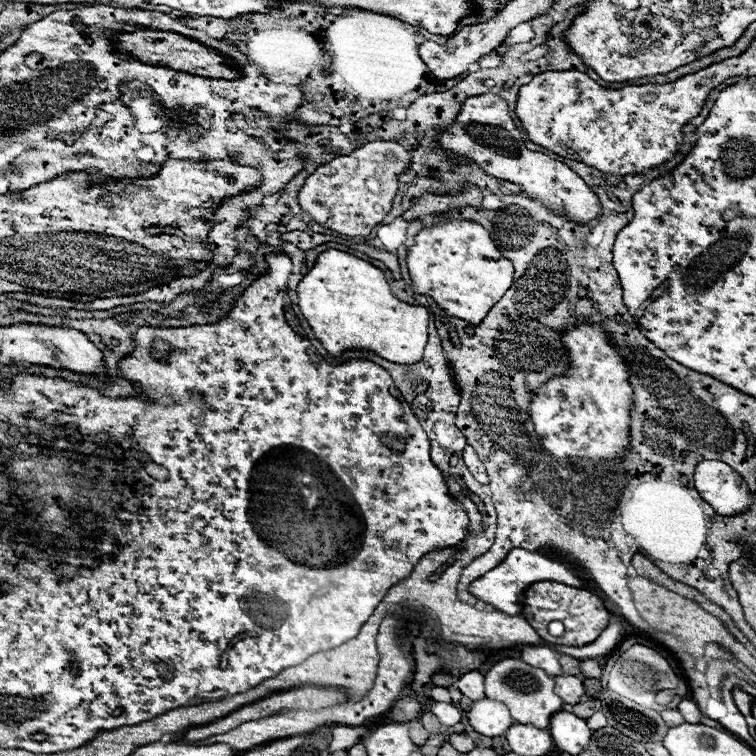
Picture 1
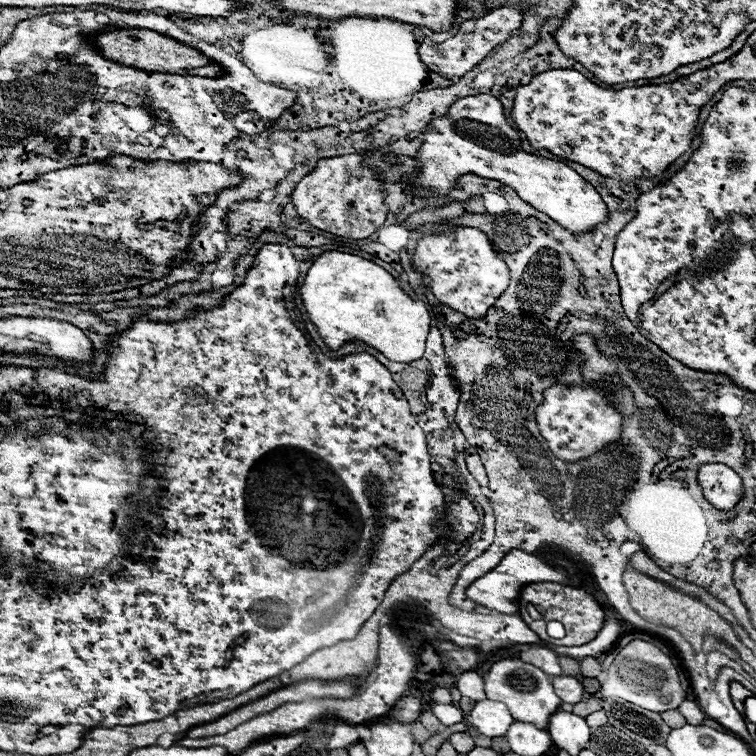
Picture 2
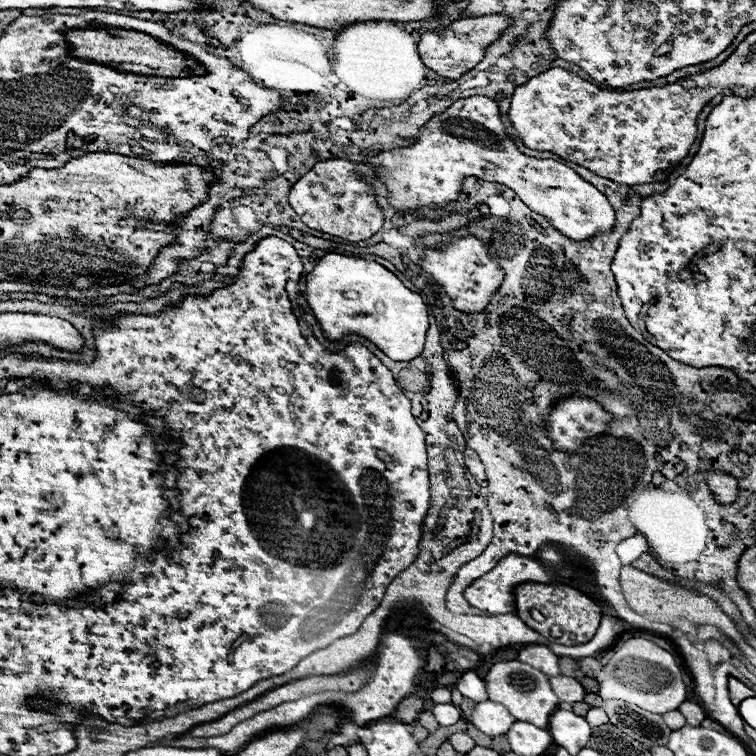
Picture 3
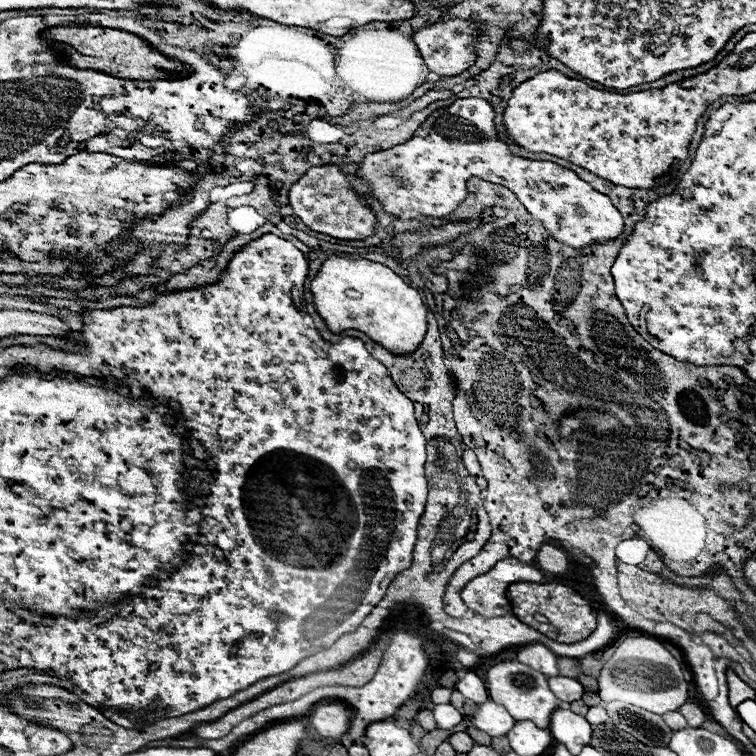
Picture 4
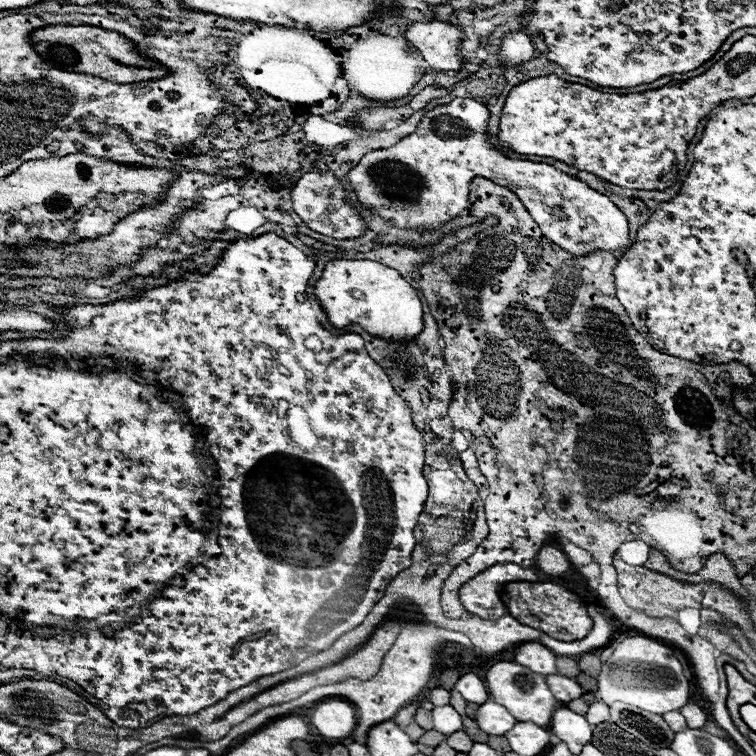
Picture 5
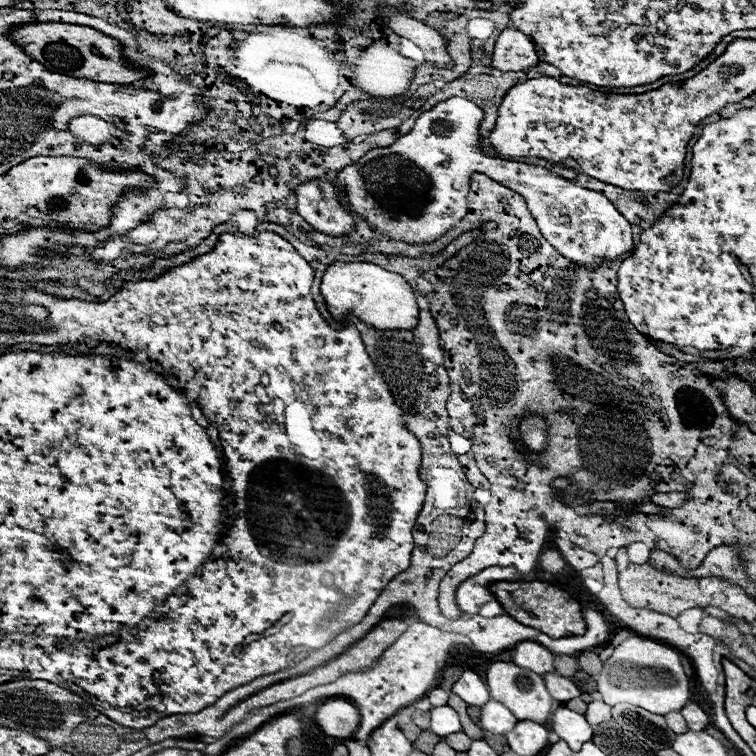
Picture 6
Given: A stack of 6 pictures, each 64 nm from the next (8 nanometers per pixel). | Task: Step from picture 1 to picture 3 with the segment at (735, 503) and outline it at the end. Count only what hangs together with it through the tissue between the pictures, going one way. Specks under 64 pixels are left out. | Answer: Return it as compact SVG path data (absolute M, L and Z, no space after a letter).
M710 472L708 474L708 486L714 490L714 496L718 498L718 502L722 504L730 504L736 498L736 490L738 490L738 482L724 472Z

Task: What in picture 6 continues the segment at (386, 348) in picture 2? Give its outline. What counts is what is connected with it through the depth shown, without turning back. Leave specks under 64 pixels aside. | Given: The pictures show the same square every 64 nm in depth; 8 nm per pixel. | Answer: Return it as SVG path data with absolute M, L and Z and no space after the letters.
M334 262L326 268L322 286L320 286L328 310L334 318L342 320L348 314L354 314L362 322L370 322L370 326L378 326L380 330L394 330L402 326L410 330L414 322L418 322L418 304L414 300L414 290L408 282L394 272L388 272L370 262Z

